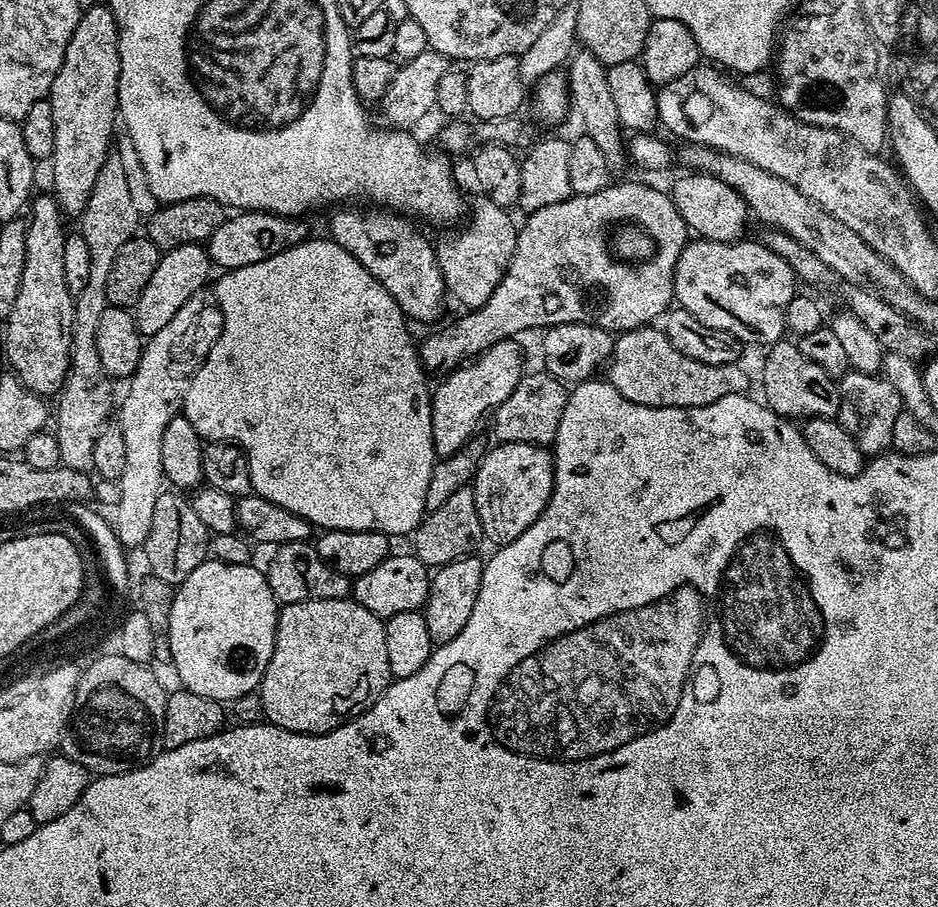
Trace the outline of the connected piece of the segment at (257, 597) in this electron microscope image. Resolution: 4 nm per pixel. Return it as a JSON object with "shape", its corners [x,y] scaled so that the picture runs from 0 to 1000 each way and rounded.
{"shape":[[[225,615],[217,619],[188,648],[186,668],[177,693],[184,717],[182,735],[188,736],[199,762],[225,772],[246,774],[263,763],[273,763],[284,743],[284,732],[292,721],[296,663],[286,645],[286,636],[269,622],[242,622]]]}

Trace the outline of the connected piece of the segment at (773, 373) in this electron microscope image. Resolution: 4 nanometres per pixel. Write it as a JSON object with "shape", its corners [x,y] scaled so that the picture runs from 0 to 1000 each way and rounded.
{"shape":[[[833,373],[816,388],[819,389],[814,393],[814,407],[810,410],[810,419],[814,422],[812,441],[824,454],[837,461],[894,460],[896,430],[892,420],[883,415],[872,399],[864,399],[864,395],[855,390],[852,378]]]}

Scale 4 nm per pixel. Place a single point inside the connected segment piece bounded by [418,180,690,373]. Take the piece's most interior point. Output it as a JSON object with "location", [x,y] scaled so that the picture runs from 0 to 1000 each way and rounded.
{"location":[648,286]}

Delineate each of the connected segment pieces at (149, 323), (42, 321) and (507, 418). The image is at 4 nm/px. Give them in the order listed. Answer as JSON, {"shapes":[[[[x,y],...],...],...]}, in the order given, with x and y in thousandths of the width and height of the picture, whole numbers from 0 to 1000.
{"shapes":[[[[199,269],[178,275],[172,281],[160,311],[156,311],[156,320],[151,320],[144,340],[140,341],[150,372],[159,373],[168,368],[168,364],[176,359],[181,351],[186,351],[186,346],[196,344],[205,331],[205,325],[221,311],[225,300],[228,300],[228,292],[217,269]]],[[[39,215],[32,225],[34,239],[28,243],[28,289],[23,293],[23,311],[19,315],[19,329],[15,329],[15,342],[11,342],[6,350],[9,363],[4,366],[4,388],[13,405],[10,407],[28,428],[48,439],[55,439],[67,429],[72,408],[77,405],[75,377],[79,329],[72,322],[70,301],[66,299],[70,243],[59,215],[50,215]]],[[[579,408],[560,411],[542,441],[525,454],[525,476],[532,488],[561,487],[587,491],[592,486],[599,456],[602,455],[607,429],[604,424]]]]}

